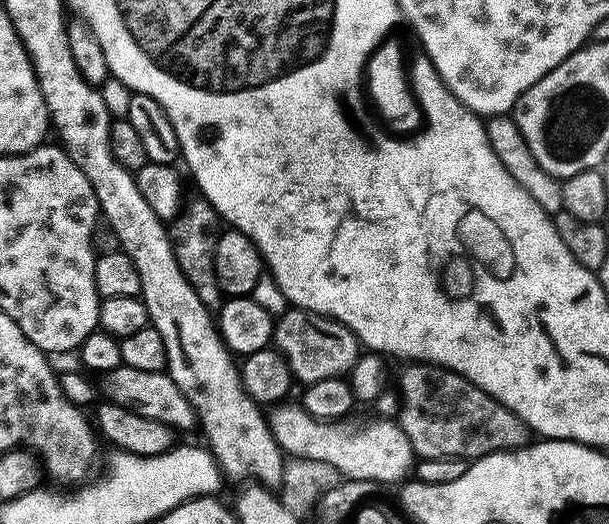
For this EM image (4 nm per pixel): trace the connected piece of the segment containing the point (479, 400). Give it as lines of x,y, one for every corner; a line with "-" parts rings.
420,362
406,368
401,376
399,423
420,459
472,462
493,452
516,452
530,443
529,425
458,372

